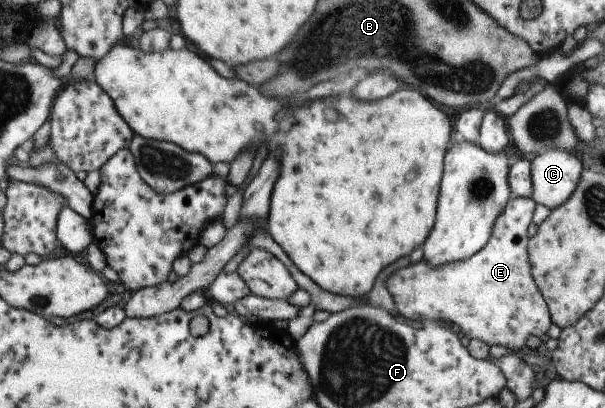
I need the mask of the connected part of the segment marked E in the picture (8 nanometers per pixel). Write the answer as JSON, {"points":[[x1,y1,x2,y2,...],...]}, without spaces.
{"points":[[511,196,493,221,489,241,467,259,429,267,425,259,399,268,387,279,387,291,395,301,398,317,414,324,440,322,470,339,507,349,521,349,529,335,541,337,552,323,543,297,531,277,527,255,527,228,535,202,531,197]]}

